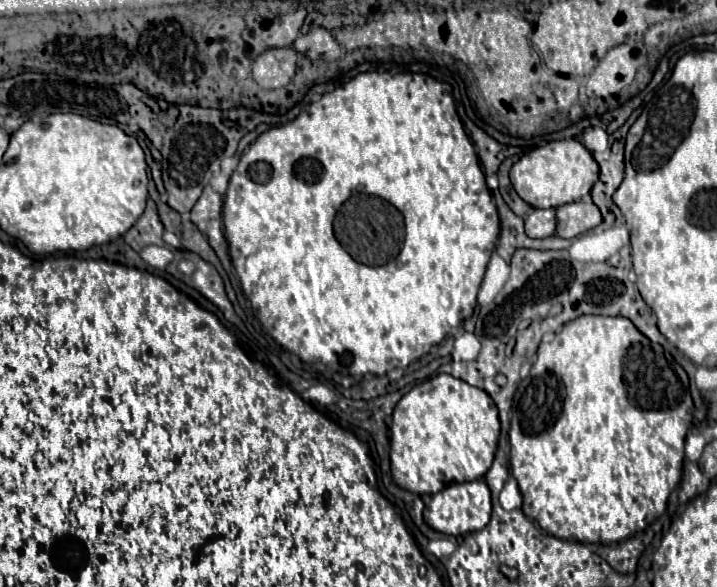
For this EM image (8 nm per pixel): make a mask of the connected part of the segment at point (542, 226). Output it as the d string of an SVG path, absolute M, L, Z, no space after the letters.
M533 209L525 221L525 233L533 239L545 239L555 233L557 219L555 209Z

